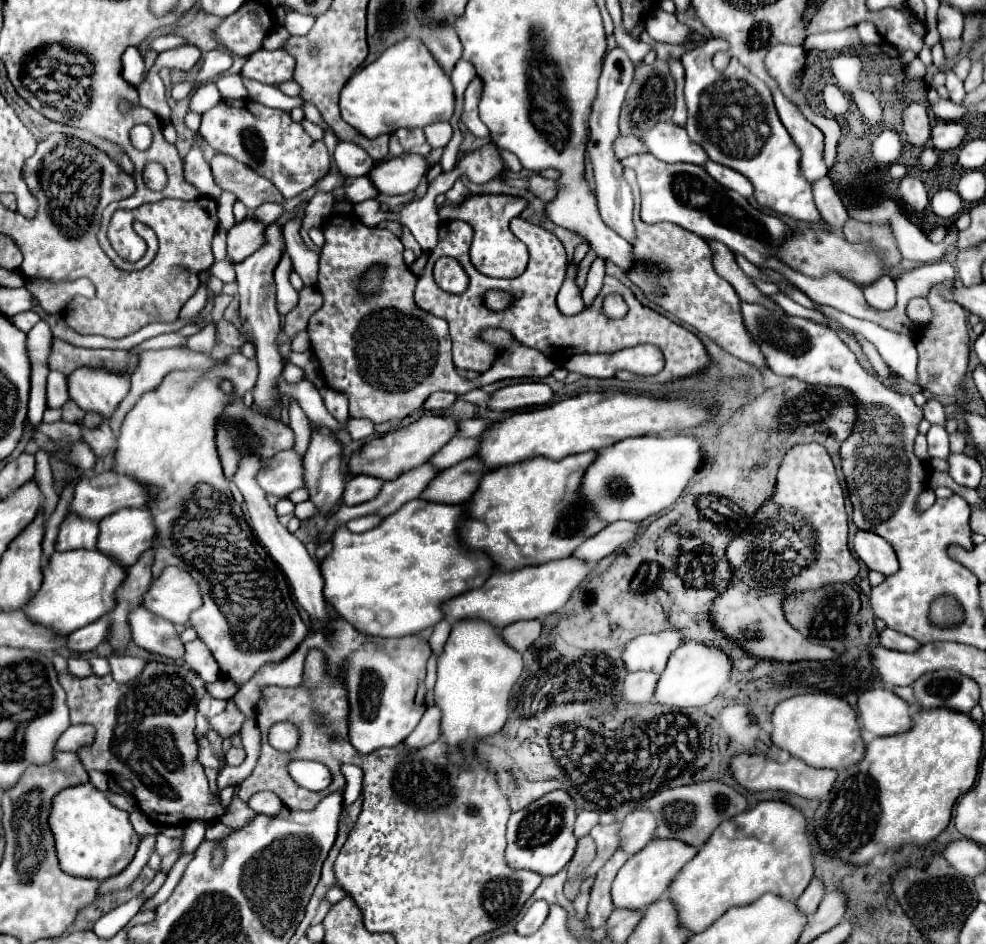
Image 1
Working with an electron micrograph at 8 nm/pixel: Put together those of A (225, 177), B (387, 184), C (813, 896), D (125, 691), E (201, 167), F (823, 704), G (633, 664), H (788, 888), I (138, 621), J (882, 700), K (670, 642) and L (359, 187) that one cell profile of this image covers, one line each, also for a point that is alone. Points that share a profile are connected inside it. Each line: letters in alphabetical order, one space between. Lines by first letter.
A
B
C
D
E
F
G K
H
I
J
L

